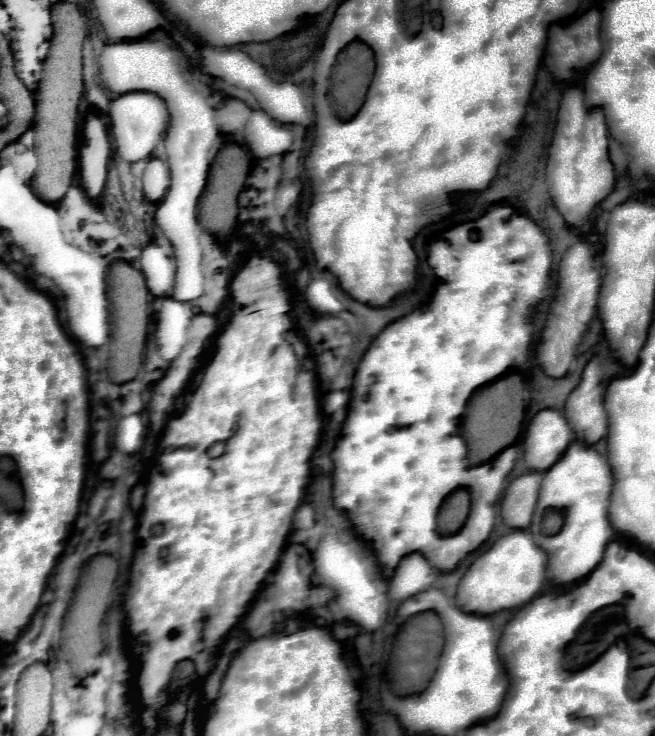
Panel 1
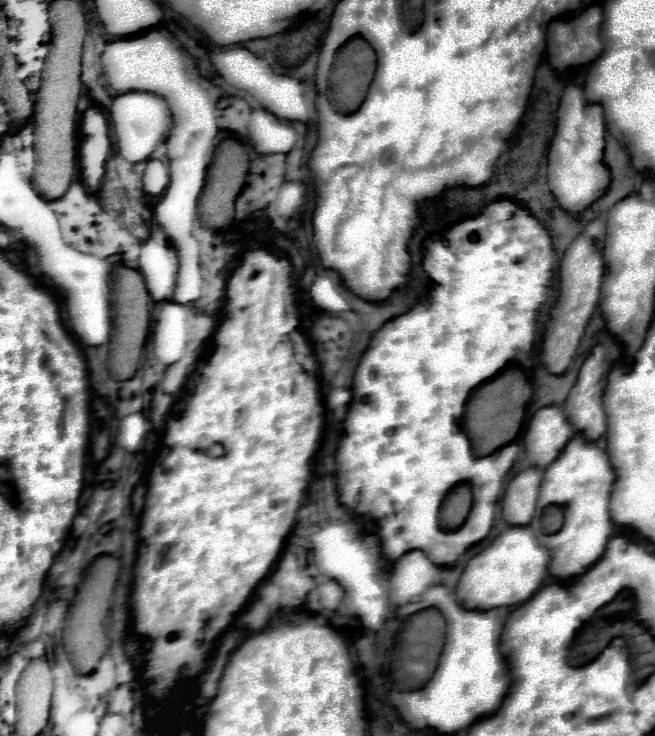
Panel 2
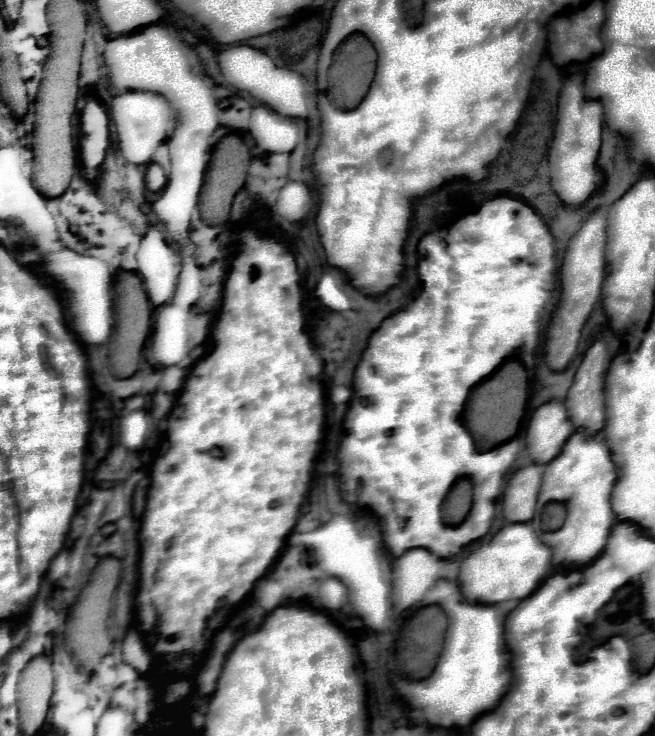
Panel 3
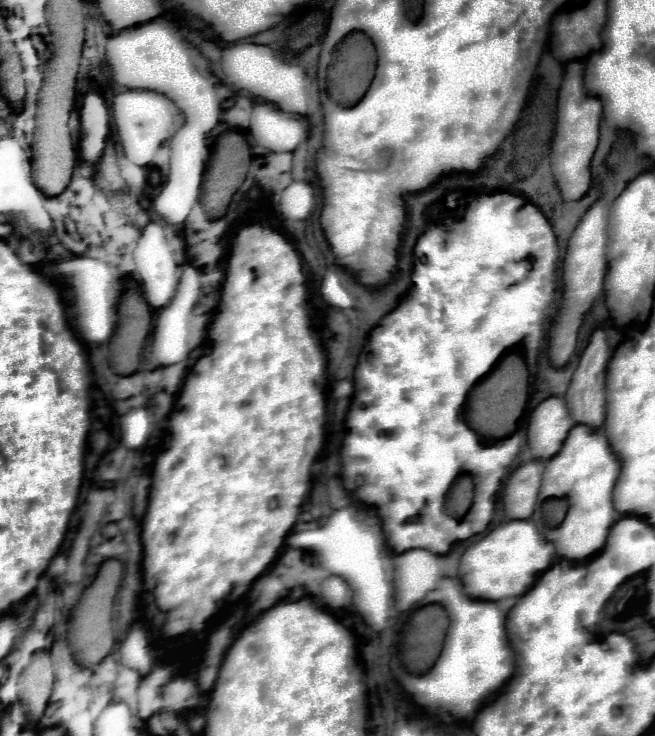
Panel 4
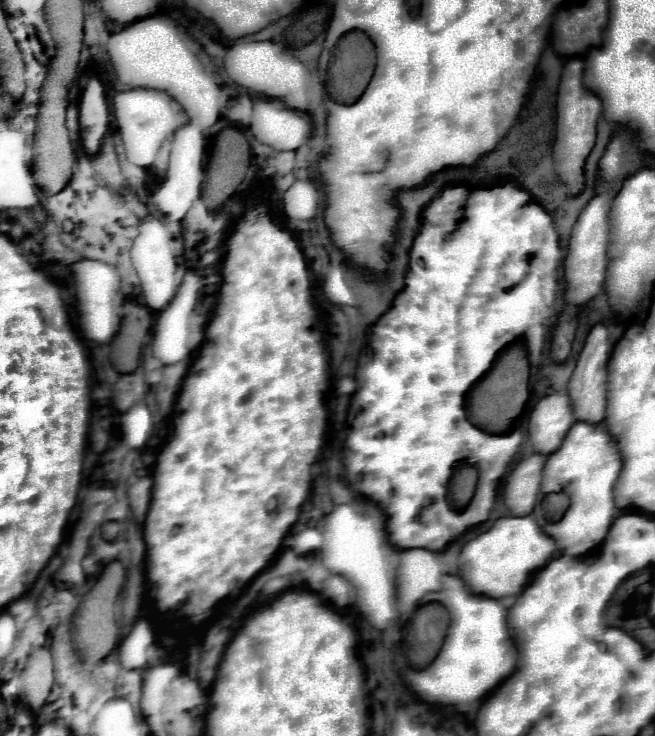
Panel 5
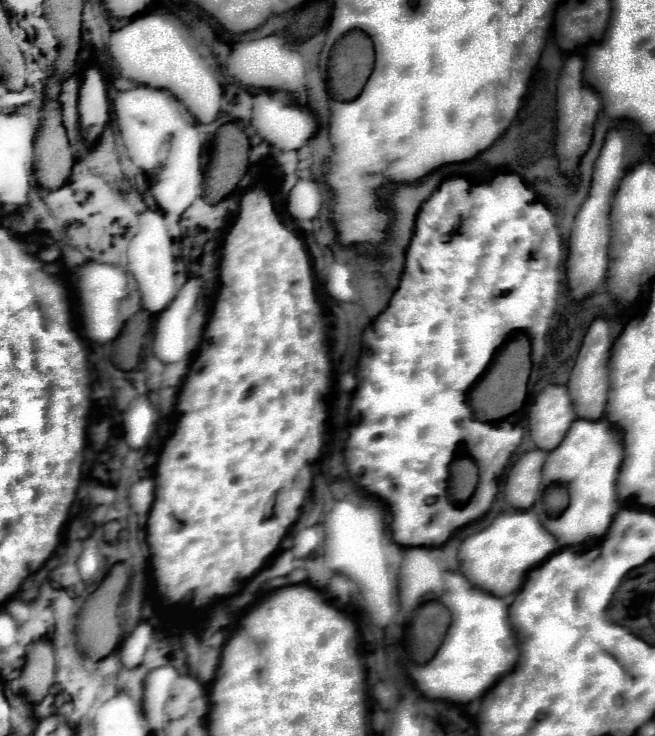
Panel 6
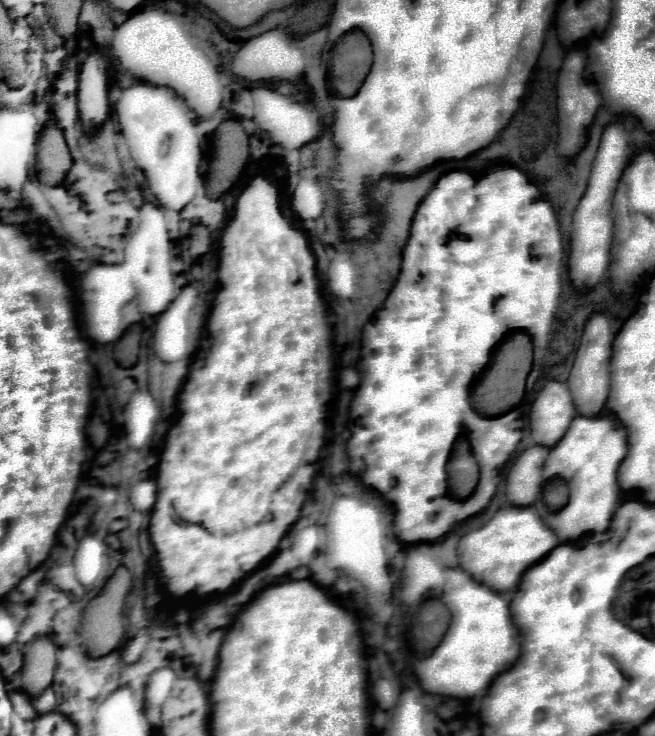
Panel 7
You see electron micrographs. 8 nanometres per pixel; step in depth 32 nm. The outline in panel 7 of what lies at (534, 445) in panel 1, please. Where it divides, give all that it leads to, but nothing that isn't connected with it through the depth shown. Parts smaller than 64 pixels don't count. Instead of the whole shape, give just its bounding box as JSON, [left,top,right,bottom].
[530,382,576,448]

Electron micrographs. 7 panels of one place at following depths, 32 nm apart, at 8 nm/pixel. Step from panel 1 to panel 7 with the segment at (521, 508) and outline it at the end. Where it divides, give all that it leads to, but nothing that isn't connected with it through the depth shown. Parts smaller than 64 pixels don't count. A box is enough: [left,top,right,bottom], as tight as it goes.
[506,446,548,504]

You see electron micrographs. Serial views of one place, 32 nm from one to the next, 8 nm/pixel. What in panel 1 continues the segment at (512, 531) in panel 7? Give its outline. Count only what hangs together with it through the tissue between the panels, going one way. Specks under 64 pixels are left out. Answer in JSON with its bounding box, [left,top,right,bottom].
[456,530,546,614]

